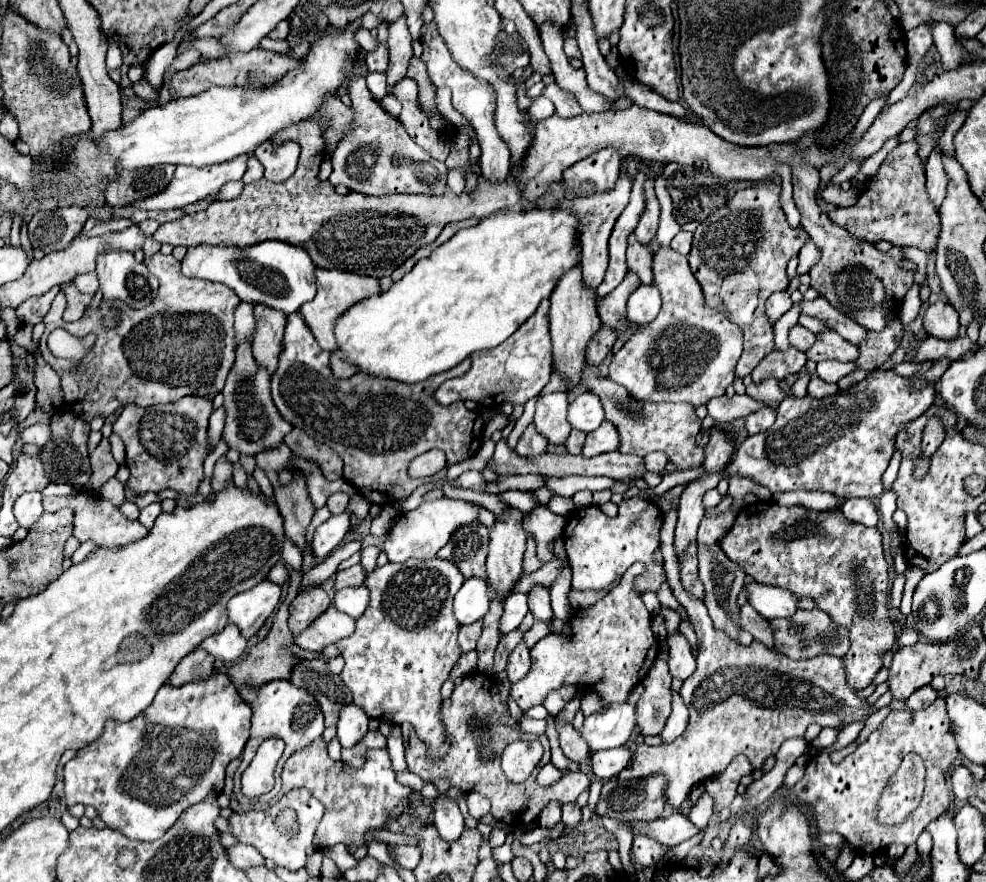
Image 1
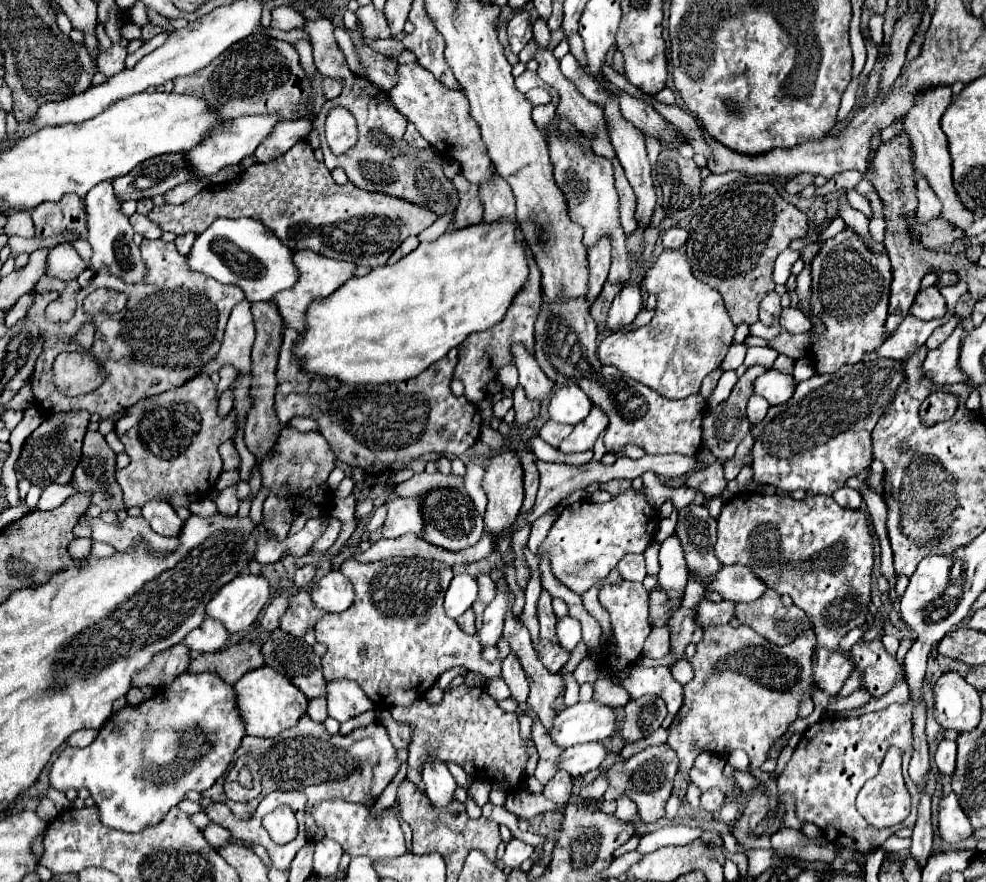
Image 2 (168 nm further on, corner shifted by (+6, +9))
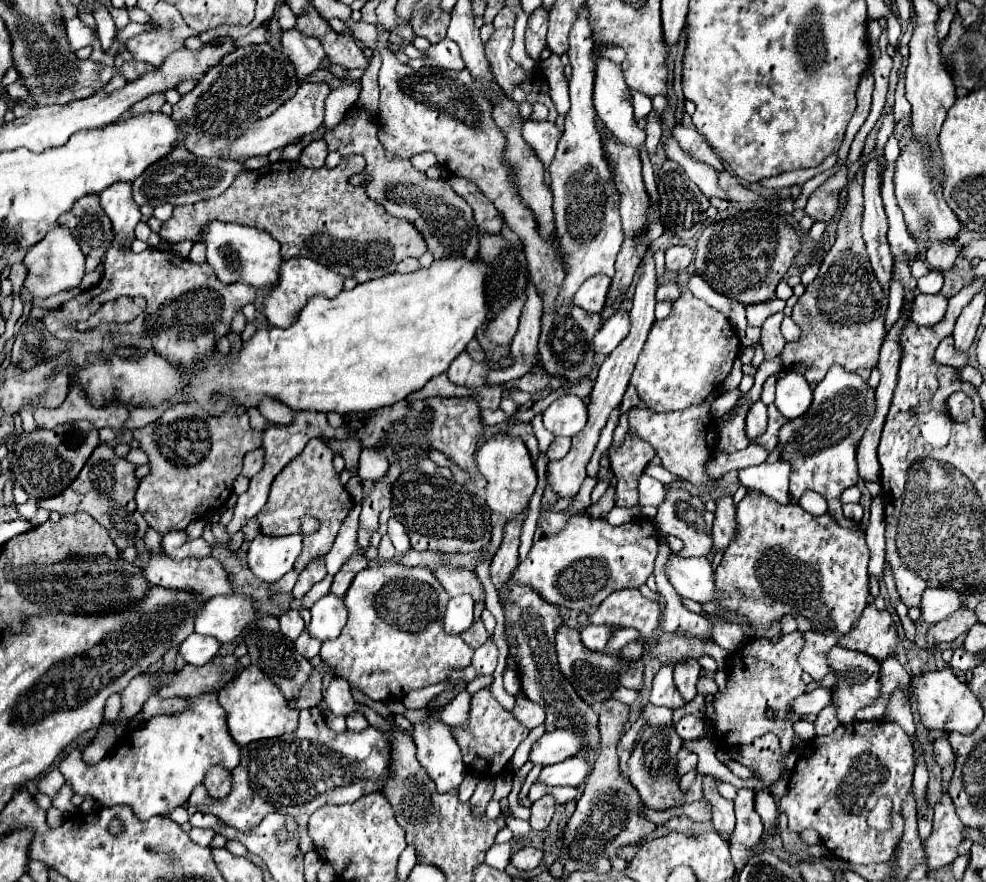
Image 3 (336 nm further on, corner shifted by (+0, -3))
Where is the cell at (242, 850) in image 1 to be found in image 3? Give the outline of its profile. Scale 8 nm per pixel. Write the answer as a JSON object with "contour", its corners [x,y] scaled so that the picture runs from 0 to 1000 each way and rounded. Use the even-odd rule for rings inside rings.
{"contour":[[[195,938],[195,940],[191,942],[191,949],[193,949],[197,956],[201,956],[201,958],[211,960],[213,954],[215,954],[215,949],[217,949],[217,942],[215,942],[215,940],[199,940],[199,938]]]}

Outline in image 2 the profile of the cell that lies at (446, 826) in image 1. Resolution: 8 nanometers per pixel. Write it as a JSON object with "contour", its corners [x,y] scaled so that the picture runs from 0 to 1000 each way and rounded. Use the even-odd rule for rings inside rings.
{"contour":[[[436,863],[428,870],[428,885],[430,885],[430,899],[434,901],[438,915],[450,917],[456,913],[458,901],[462,897],[462,885],[456,879],[450,863]]]}

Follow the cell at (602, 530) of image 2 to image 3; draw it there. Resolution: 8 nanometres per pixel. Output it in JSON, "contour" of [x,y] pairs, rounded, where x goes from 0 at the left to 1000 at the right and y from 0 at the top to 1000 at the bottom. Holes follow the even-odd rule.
{"contour":[[[594,582],[580,584],[574,598],[564,607],[550,607],[538,622],[535,632],[519,647],[519,659],[542,668],[554,684],[576,688],[582,693],[604,690],[621,670],[649,666],[663,647],[663,634],[667,629],[667,602],[659,591],[631,593],[621,598],[615,588],[602,588]]]}

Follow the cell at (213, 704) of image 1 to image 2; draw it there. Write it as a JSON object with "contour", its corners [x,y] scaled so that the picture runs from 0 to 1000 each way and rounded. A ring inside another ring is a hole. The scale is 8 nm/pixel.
{"contour":[[[185,763],[185,765],[181,765],[172,777],[164,779],[162,783],[158,783],[158,788],[156,788],[154,793],[150,793],[150,795],[146,795],[146,797],[142,797],[142,799],[136,799],[136,802],[134,802],[134,799],[128,799],[126,804],[118,806],[118,808],[110,815],[110,820],[101,827],[101,831],[97,833],[97,838],[95,838],[89,847],[85,847],[85,849],[67,847],[67,849],[61,854],[61,858],[55,863],[55,867],[53,867],[51,890],[53,890],[55,895],[63,897],[63,899],[69,897],[69,895],[77,895],[77,897],[81,897],[83,892],[89,895],[89,897],[91,897],[91,904],[97,908],[97,913],[99,913],[99,917],[101,917],[101,931],[103,931],[103,933],[108,933],[108,935],[114,938],[114,940],[128,942],[128,944],[140,944],[140,942],[146,942],[146,940],[150,940],[150,938],[160,935],[160,933],[168,926],[168,922],[170,922],[174,915],[178,915],[183,908],[189,906],[189,899],[191,899],[191,897],[201,897],[201,899],[205,899],[205,897],[213,895],[213,892],[217,890],[217,885],[229,874],[229,870],[231,870],[231,865],[235,863],[237,851],[243,847],[243,840],[245,840],[247,833],[249,833],[249,824],[247,824],[247,815],[243,813],[243,806],[241,806],[239,783],[237,783],[231,774],[227,774],[227,772],[223,770],[223,765],[219,765],[219,763]]]}

